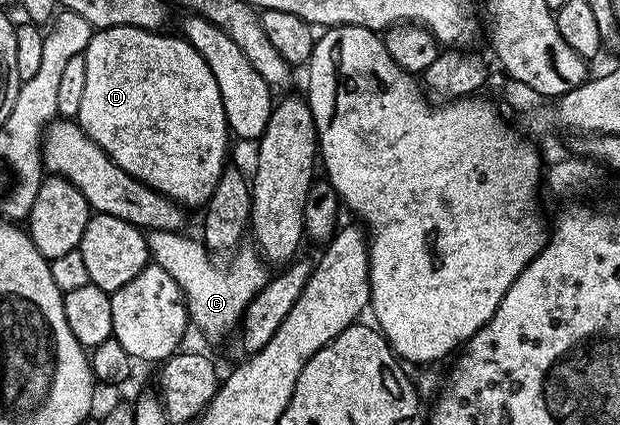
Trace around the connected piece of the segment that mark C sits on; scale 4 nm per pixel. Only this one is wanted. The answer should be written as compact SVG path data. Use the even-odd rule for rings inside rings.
M150 230L145 234L145 239L149 245L149 253L152 261L159 268L163 268L163 272L167 272L171 276L171 280L175 280L175 284L179 284L179 288L185 297L185 307L189 309L189 320L194 327L197 326L209 338L217 338L220 334L225 334L229 329L236 327L241 321L241 315L245 313L249 302L252 301L261 289L264 288L267 281L266 263L263 261L260 253L256 249L241 248L236 251L233 266L229 266L226 270L220 270L211 257L210 251L206 250L204 241L193 238L184 238L184 233L178 232L168 234L167 232L159 232L158 230Z

